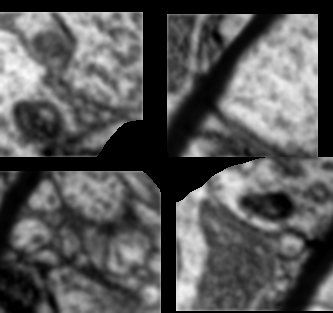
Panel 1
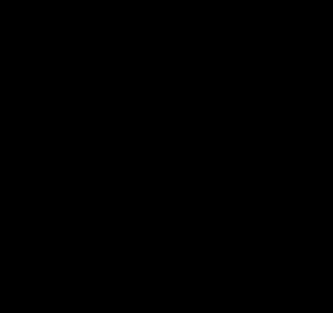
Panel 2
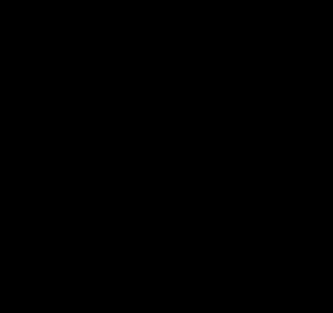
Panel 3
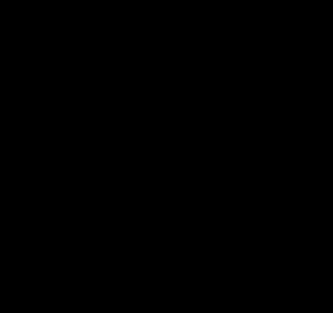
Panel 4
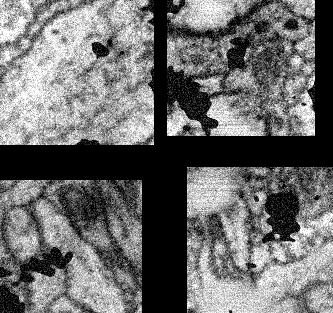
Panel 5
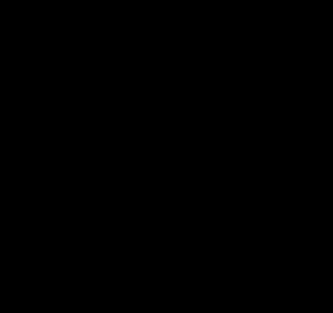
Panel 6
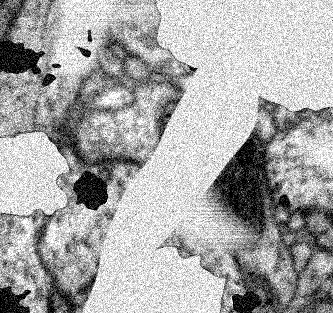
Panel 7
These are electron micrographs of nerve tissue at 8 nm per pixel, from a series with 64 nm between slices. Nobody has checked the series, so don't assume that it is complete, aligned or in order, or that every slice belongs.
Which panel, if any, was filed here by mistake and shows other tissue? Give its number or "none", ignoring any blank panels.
5

